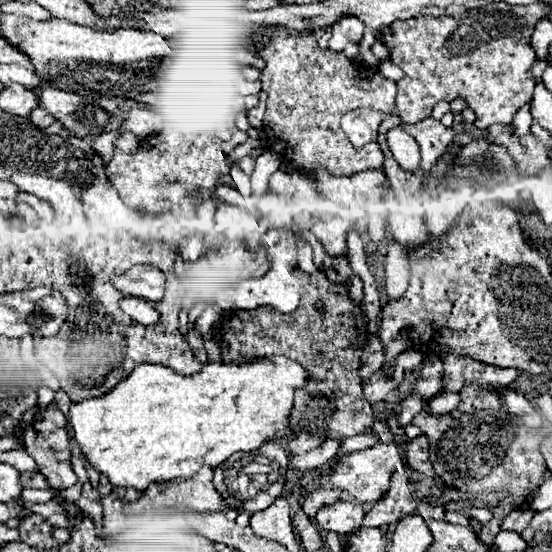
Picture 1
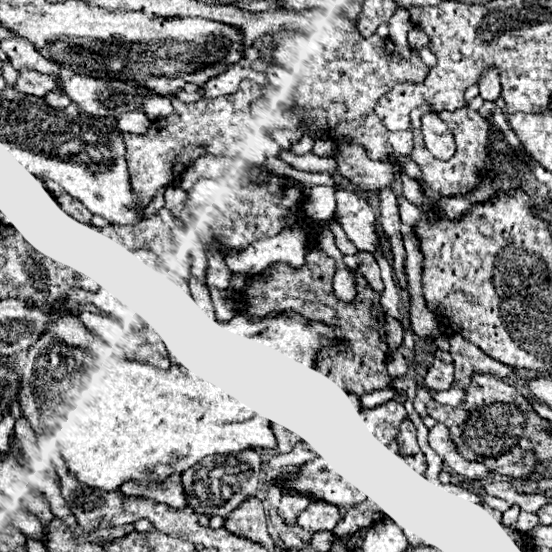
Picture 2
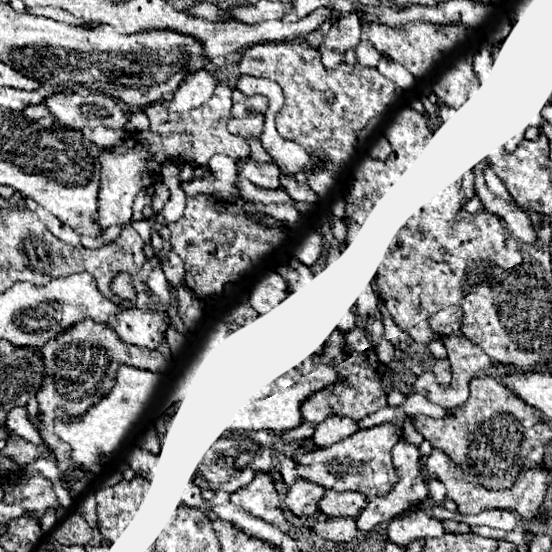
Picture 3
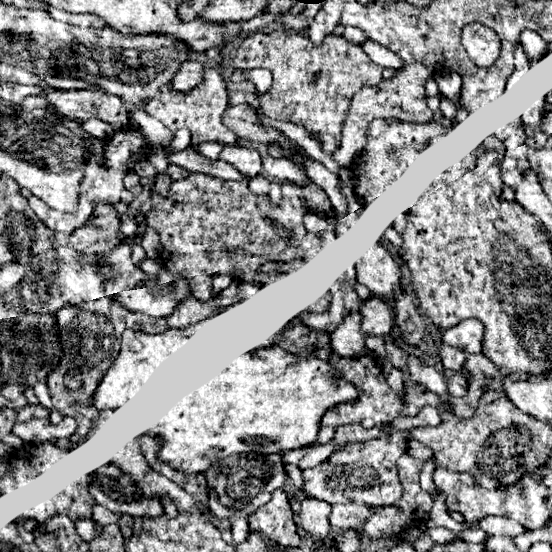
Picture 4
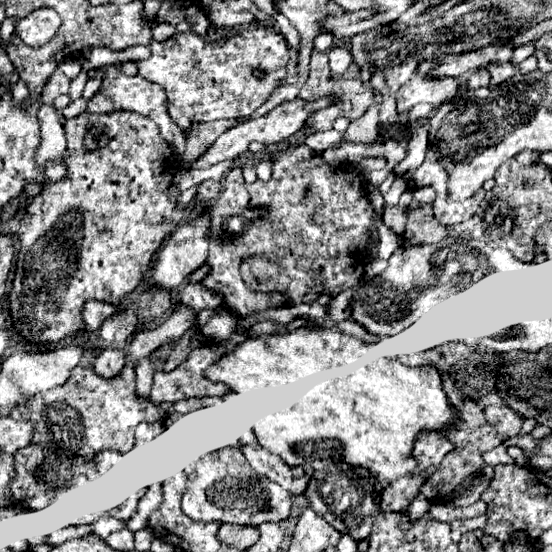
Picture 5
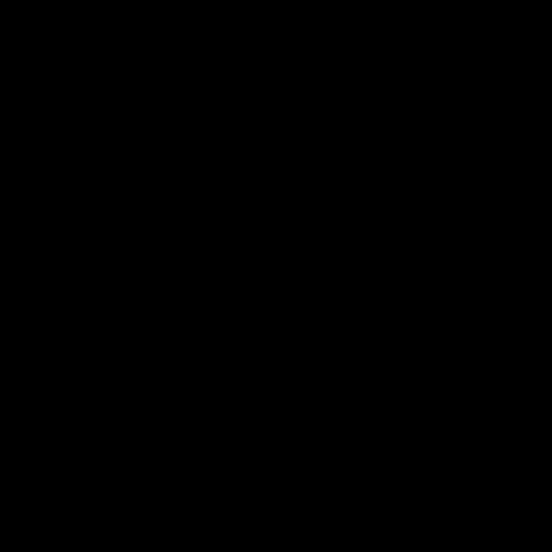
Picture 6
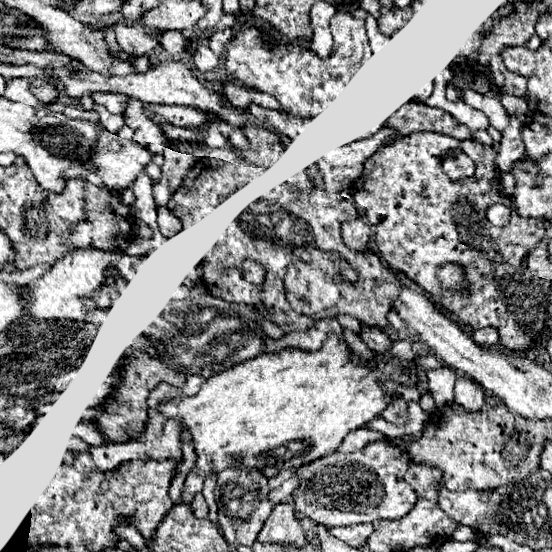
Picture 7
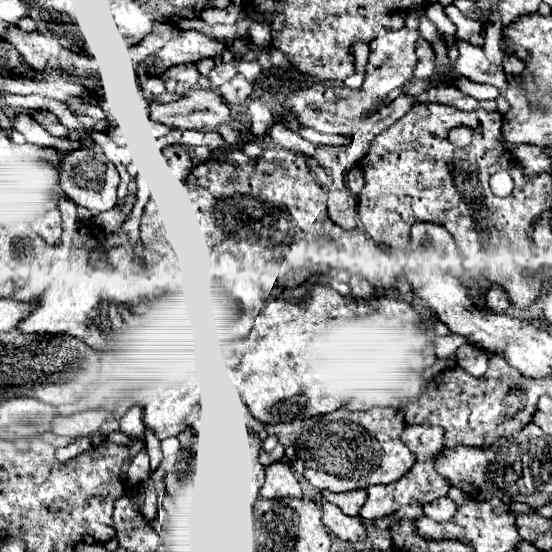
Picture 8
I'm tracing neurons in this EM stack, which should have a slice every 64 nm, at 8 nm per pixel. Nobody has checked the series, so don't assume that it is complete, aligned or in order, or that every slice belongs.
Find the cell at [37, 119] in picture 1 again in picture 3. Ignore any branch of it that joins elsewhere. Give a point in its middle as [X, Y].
[34, 112]

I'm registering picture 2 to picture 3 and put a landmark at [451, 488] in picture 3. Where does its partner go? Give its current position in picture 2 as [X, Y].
[452, 462]

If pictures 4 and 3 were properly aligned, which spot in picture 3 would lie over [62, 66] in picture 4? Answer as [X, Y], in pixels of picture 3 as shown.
[67, 74]

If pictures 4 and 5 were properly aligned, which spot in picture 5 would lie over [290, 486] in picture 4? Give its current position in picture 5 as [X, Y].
[295, 505]

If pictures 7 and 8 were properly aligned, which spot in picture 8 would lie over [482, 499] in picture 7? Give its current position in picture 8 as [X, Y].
[474, 457]

